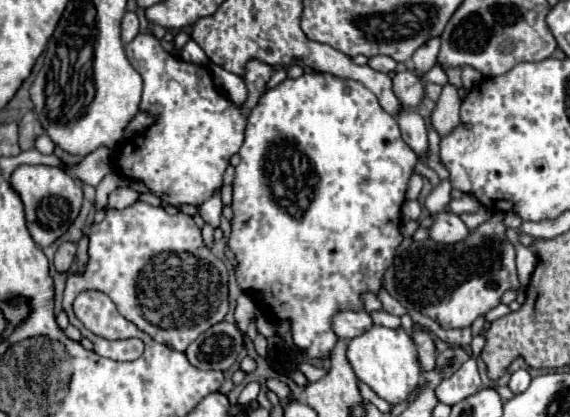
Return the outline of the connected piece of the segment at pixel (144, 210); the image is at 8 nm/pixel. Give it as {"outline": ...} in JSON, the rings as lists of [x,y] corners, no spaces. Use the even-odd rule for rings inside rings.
{"outline":[[[136,201],[134,205],[118,211],[108,209],[104,221],[94,223],[92,231],[86,231],[88,235],[88,261],[82,273],[70,273],[66,279],[64,289],[64,309],[70,317],[70,323],[76,325],[84,337],[88,337],[94,343],[94,351],[102,357],[116,359],[116,361],[134,361],[142,353],[142,341],[138,339],[126,339],[126,341],[108,341],[104,337],[96,337],[90,333],[82,321],[72,311],[72,301],[78,293],[96,289],[106,293],[114,305],[118,305],[118,311],[122,317],[132,321],[138,329],[148,333],[154,341],[184,351],[196,337],[200,337],[204,331],[208,331],[212,325],[220,323],[224,315],[228,313],[228,269],[226,265],[214,257],[214,253],[206,247],[202,241],[202,231],[196,227],[194,219],[186,213],[170,215],[162,207],[152,207],[148,203]]]}

